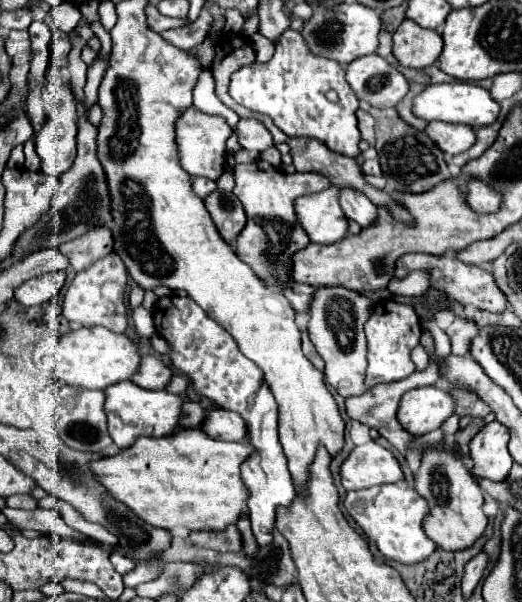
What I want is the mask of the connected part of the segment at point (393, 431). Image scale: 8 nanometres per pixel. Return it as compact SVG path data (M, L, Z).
M424 330L420 344L422 344L422 346L428 350L428 354L430 354L430 366L428 366L428 370L424 370L424 372L414 372L414 374L410 374L410 378L406 378L406 380L402 380L402 382L390 382L390 384L386 384L386 386L374 386L374 388L370 388L368 392L364 392L364 394L360 394L360 396L350 396L350 398L346 398L346 412L348 412L348 416L350 416L352 420L358 420L358 422L362 422L362 424L368 424L370 428L376 428L376 430L380 432L380 436L384 436L400 454L406 454L406 452L410 450L410 446L416 442L416 436L406 434L406 430L402 430L402 426L400 426L400 422L398 422L398 418L396 418L396 412L398 412L398 404L400 404L402 394L408 392L408 390L412 390L412 388L418 388L418 386L436 384L436 382L440 380L440 376L438 376L438 366L436 366L436 362L434 362L434 340L432 340L432 336L430 336L428 330Z

